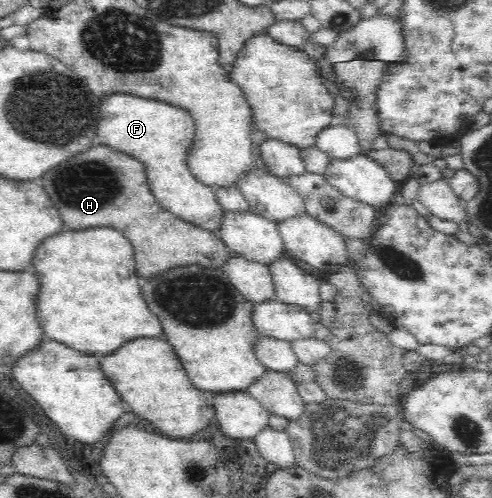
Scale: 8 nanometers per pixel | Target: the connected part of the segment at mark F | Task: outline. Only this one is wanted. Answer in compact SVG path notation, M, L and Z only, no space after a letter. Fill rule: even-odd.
M111 95L102 98L100 105L101 120L96 130L99 144L143 161L149 188L167 212L217 234L222 228L224 208L210 187L201 184L188 167L196 133L193 117L187 111L171 108L169 104L139 100L135 96Z

